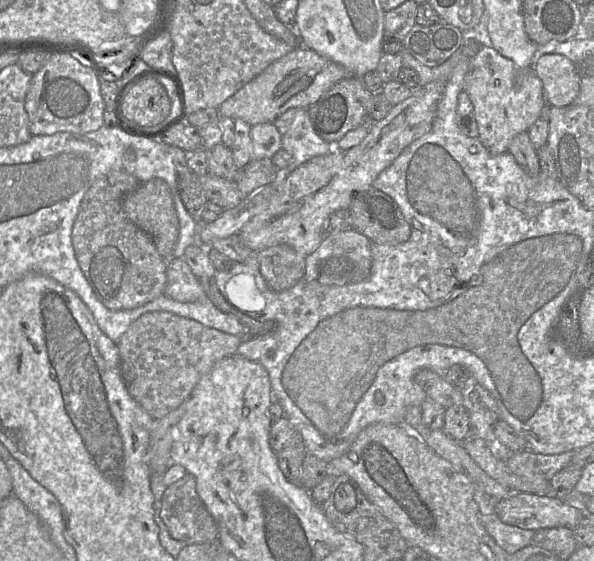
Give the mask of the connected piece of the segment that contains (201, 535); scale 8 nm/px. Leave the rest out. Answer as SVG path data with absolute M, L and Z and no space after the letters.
M189 473L164 490L160 518L170 536L184 545L211 543L218 540L217 524L199 498L195 478Z

